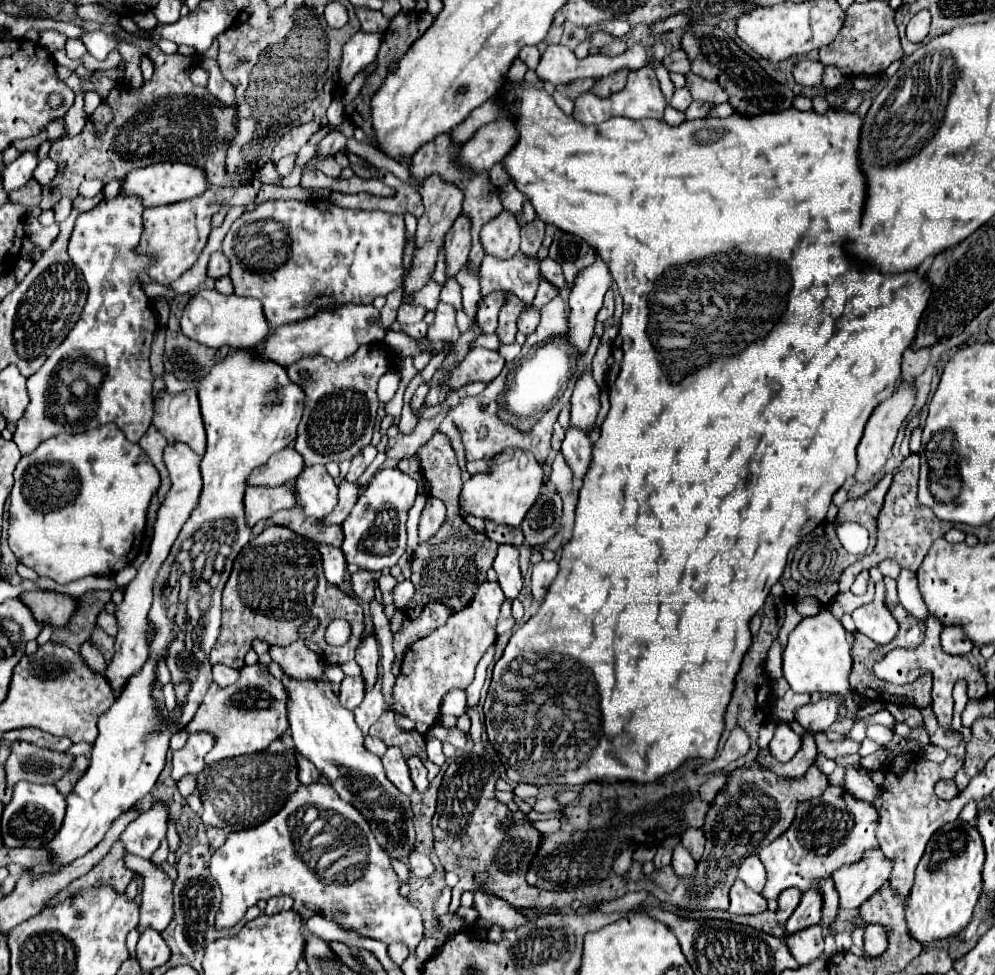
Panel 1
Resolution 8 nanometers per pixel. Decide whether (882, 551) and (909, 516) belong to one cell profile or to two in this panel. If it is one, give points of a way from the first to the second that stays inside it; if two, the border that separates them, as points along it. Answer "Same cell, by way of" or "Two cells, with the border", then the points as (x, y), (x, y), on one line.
Same cell, by way of (882, 540)

